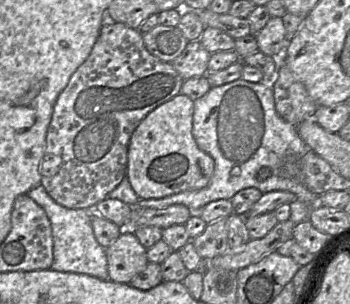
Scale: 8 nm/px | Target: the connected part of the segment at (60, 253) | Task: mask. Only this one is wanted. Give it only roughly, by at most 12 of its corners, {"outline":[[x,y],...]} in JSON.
{"outline":[[41,184],[27,195],[44,209],[51,269],[108,280],[92,212],[64,207]]}

